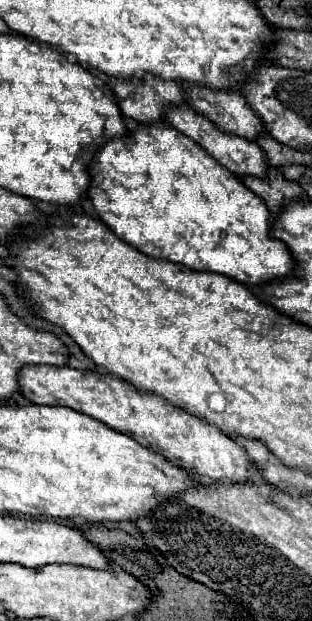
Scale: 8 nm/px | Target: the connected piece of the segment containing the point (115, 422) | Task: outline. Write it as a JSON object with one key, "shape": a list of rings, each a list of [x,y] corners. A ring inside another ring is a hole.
{"shape":[[[26,366],[20,370],[20,386],[22,394],[34,404],[66,406],[88,414],[114,430],[132,436],[138,444],[162,454],[166,460],[180,464],[202,478],[238,484],[260,480],[262,476],[260,468],[244,450],[244,446],[236,444],[216,426],[210,426],[172,404],[166,404],[166,400],[158,394],[142,394],[112,374],[82,372],[68,366]]]}

